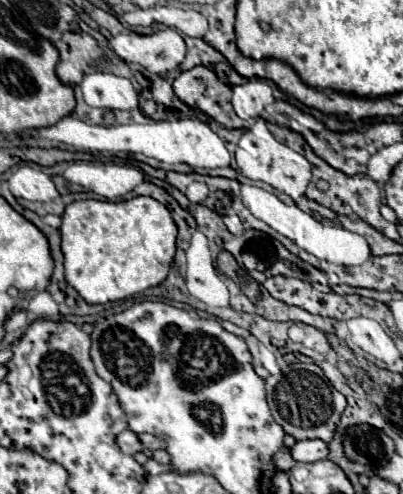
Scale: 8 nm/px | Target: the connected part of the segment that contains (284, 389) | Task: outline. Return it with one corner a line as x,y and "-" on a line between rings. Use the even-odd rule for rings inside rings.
290,364
282,370
278,382
274,380
274,376
266,380
266,392
270,412
286,434
294,436
296,440
314,440
314,438
320,438
324,442
332,440
340,416
346,408
346,398
328,382
320,366

